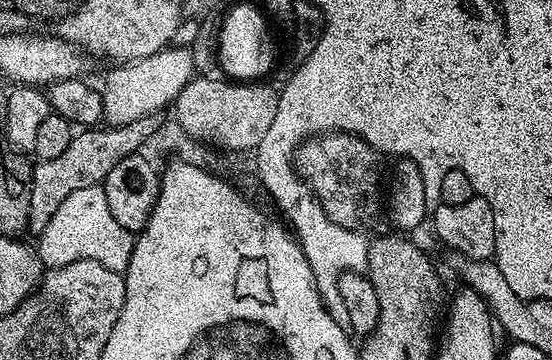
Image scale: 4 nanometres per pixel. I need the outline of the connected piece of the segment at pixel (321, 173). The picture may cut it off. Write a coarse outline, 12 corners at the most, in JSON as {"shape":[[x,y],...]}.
{"shape":[[351,132],[301,141],[297,171],[331,224],[383,211],[383,157]]}

